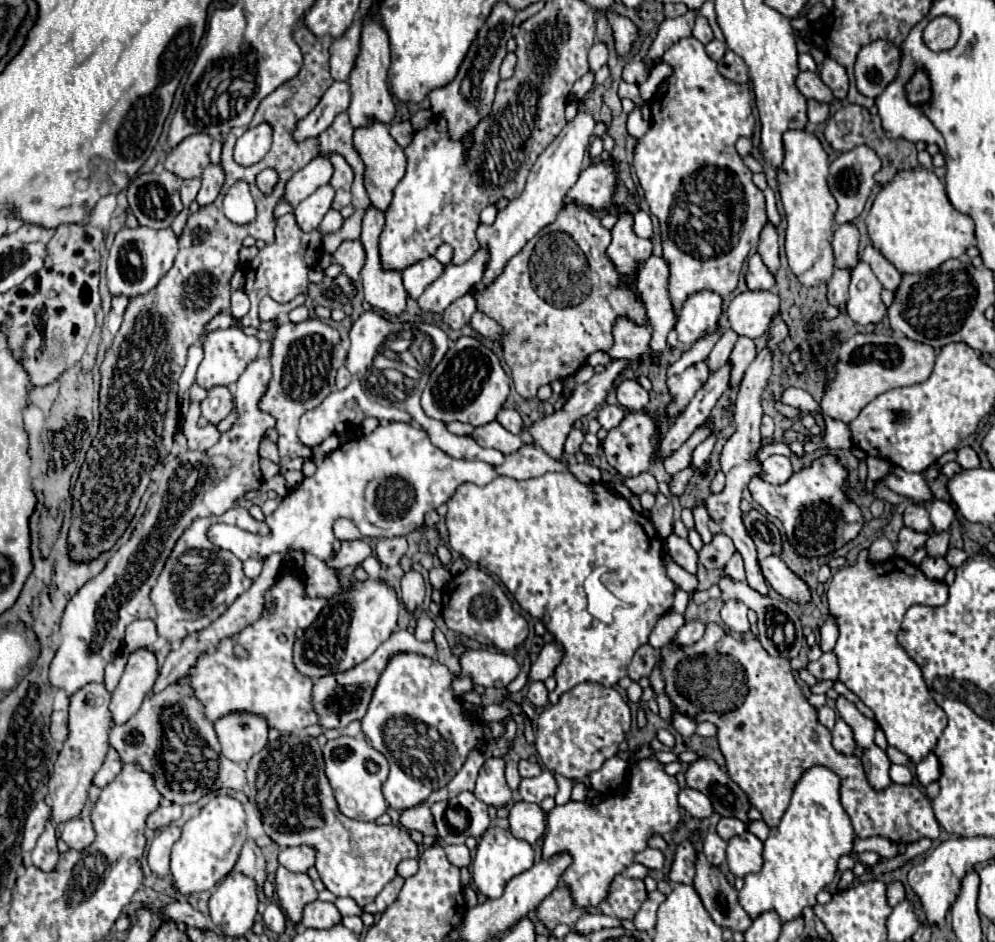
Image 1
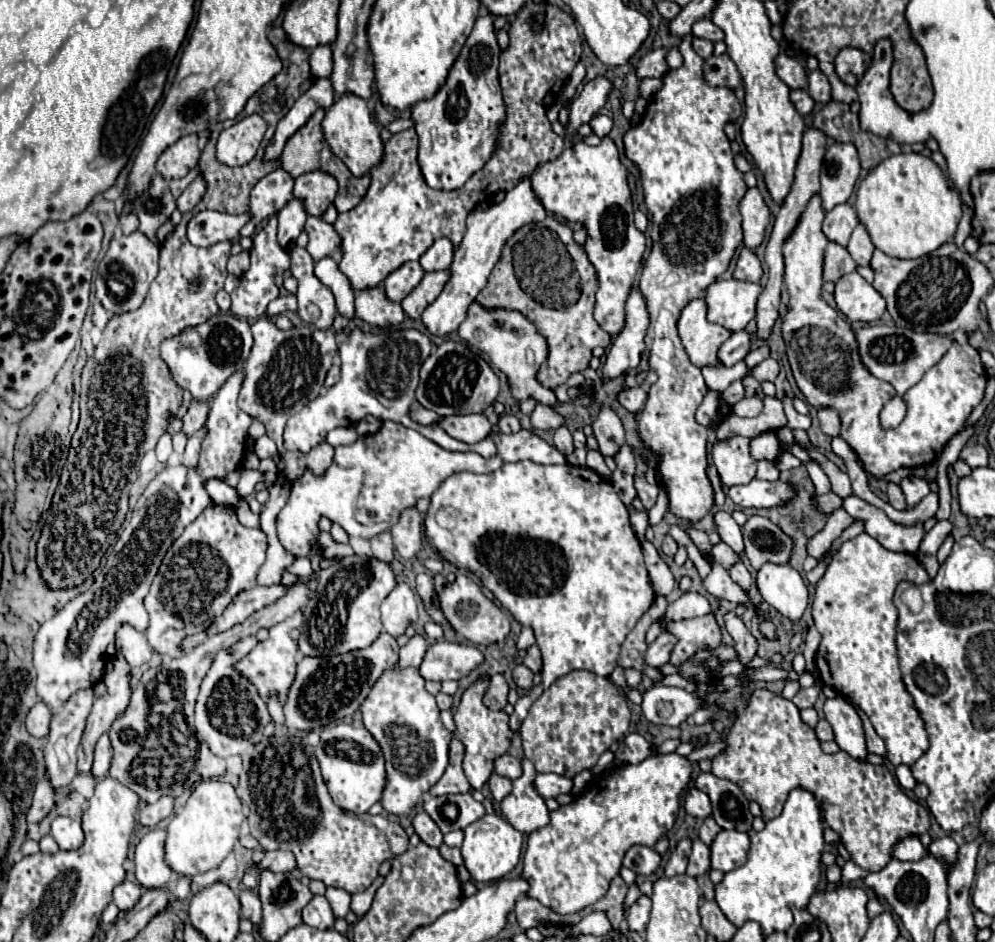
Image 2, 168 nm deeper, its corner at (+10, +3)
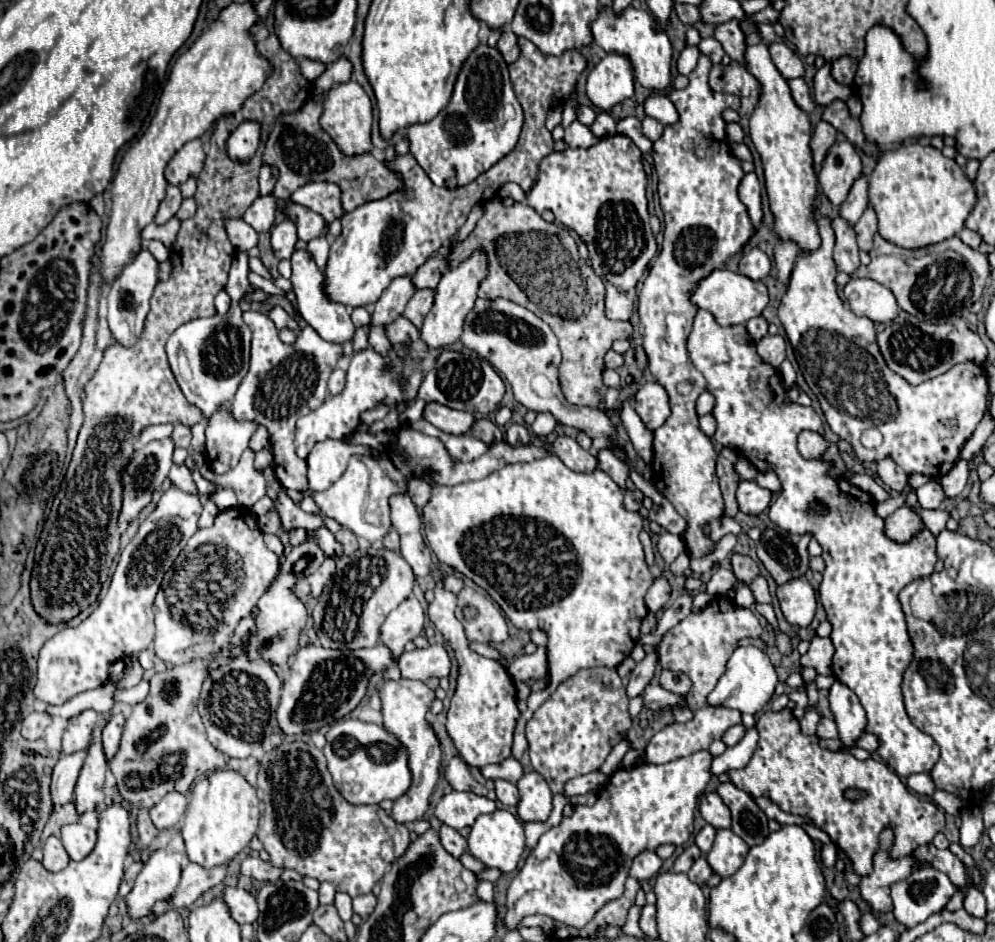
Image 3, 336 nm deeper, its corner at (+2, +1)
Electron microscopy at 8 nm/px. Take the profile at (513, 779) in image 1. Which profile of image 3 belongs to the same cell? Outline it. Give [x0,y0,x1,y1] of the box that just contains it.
[494,779,518,807]

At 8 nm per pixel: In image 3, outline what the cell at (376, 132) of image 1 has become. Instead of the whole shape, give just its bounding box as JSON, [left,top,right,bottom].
[320,81,372,155]

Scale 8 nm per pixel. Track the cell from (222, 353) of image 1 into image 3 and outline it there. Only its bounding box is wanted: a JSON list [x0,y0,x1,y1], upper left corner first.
[166,303,250,419]

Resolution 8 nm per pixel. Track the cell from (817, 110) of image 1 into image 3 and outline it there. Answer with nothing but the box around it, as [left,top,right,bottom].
[788,77,816,113]

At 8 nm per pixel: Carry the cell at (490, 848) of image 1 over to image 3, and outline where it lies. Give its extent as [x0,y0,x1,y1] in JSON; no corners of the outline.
[468,809,526,873]

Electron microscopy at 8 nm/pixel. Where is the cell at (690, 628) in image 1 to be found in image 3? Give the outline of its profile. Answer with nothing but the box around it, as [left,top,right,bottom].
[626,651,656,699]

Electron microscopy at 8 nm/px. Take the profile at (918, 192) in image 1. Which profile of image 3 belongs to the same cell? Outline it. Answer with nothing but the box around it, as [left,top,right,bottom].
[868,143,976,249]

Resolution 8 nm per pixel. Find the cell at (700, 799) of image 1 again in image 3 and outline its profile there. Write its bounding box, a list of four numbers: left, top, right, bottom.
[700,793,732,829]

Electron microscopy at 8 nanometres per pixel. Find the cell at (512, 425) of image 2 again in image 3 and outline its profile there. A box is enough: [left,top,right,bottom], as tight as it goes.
[504,425,532,447]

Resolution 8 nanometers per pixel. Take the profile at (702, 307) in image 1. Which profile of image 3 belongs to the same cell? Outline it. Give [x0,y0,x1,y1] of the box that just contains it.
[688,309,940,777]

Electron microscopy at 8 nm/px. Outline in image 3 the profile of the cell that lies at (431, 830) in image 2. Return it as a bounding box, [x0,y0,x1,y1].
[438,825,468,857]

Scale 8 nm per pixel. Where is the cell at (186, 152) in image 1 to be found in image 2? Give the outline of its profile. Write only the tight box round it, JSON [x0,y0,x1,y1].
[156,135,200,179]

